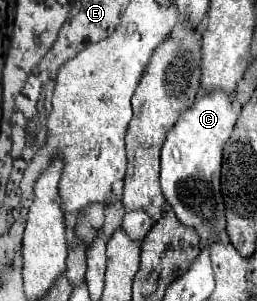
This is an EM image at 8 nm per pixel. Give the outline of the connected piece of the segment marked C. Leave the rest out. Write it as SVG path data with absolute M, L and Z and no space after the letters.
M213 89L209 93L201 93L195 103L179 115L177 125L173 125L161 149L163 195L173 207L177 219L183 225L197 229L201 239L211 241L217 233L225 231L225 211L219 183L221 159L237 117L237 109L233 109L231 95L227 91Z

